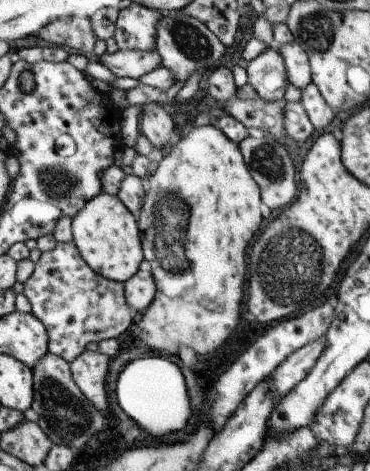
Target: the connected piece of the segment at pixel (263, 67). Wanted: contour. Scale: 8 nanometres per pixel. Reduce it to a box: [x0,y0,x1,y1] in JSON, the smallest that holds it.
[245,44,287,101]

